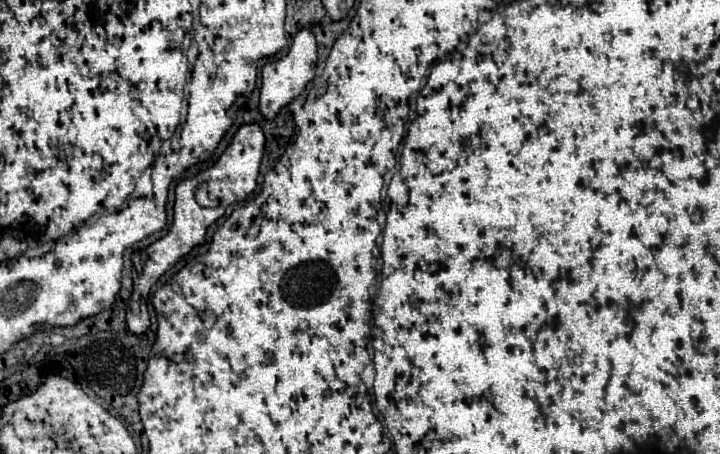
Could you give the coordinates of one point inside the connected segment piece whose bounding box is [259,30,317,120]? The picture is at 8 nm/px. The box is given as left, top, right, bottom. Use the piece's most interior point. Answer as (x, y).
(281, 82)

